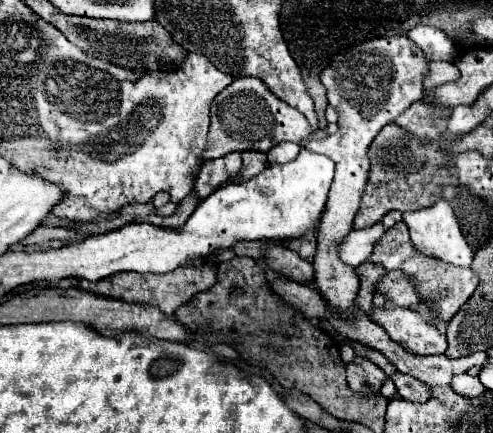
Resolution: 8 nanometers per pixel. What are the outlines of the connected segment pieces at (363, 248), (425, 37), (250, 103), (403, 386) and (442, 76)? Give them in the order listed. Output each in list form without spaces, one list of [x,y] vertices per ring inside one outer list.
[[[380,222],[370,226],[370,228],[362,228],[362,230],[354,230],[354,240],[352,240],[352,256],[346,256],[346,264],[352,266],[360,266],[358,262],[366,262],[374,250],[374,246],[378,244],[378,240],[382,240],[386,228],[380,228]]]
[[[438,26],[412,28],[408,38],[422,48],[428,60],[452,60],[456,56],[454,42],[442,30],[438,30]]]
[[[256,76],[236,78],[230,86],[226,86],[210,106],[210,132],[208,132],[208,150],[206,156],[210,160],[222,158],[230,152],[268,152],[272,146],[290,140],[304,142],[310,136],[310,124],[292,106],[282,102],[270,90],[264,88],[264,82]]]
[[[394,372],[390,378],[392,378],[400,398],[406,398],[412,402],[426,402],[432,396],[432,390],[412,376],[406,376],[402,372]]]
[[[430,62],[430,70],[424,78],[424,86],[434,88],[438,84],[458,80],[458,76],[460,76],[460,70],[456,68],[454,62]]]

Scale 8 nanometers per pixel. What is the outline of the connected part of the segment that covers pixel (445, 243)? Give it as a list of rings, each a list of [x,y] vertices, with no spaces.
[[[440,200],[440,202],[432,204],[430,208],[408,212],[408,214],[404,214],[404,222],[410,228],[410,238],[412,238],[414,248],[420,250],[422,254],[434,256],[434,258],[450,262],[454,266],[470,266],[472,264],[474,252],[470,250],[468,242],[464,240],[464,234],[460,230],[460,224],[456,220],[456,214],[454,214],[450,202]]]

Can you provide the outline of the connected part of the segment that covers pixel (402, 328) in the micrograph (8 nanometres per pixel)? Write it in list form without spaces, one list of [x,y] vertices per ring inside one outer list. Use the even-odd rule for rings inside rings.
[[[388,300],[384,308],[374,306],[368,316],[372,322],[382,326],[394,342],[416,354],[446,352],[446,336],[436,328],[436,324],[428,316],[412,308],[394,306],[394,302]]]

